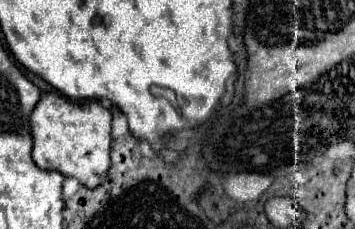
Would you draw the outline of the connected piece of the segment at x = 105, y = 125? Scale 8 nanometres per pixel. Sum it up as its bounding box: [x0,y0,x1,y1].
[30,92,112,188]

